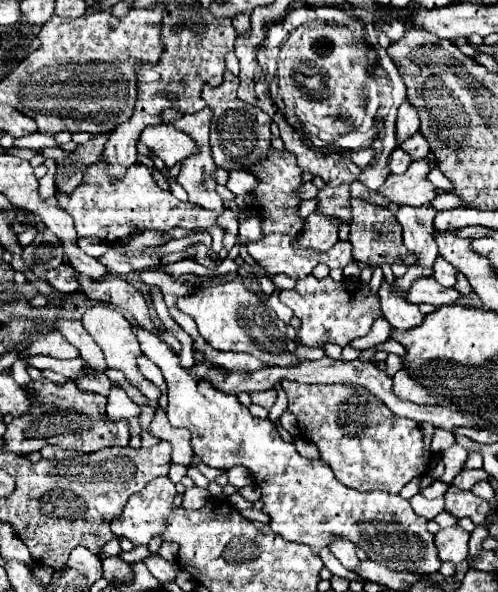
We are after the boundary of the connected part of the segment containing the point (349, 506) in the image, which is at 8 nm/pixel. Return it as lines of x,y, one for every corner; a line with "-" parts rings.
138,325
132,327
140,343
140,351
162,369
168,387
168,421
174,427
186,427
192,433
192,451
216,469
244,465
252,471
256,485
262,489
264,513
270,515
270,529
286,541
304,543
314,553
328,547
332,535
348,537
362,547
372,561
388,565
396,571
430,575
436,573
442,561
436,557
434,535
426,531
426,519
418,517
410,501
384,491
360,493
336,481
330,465
322,459
304,459
294,443
282,441
280,433
268,419
254,417
236,395
228,395
196,377
180,365
174,349

